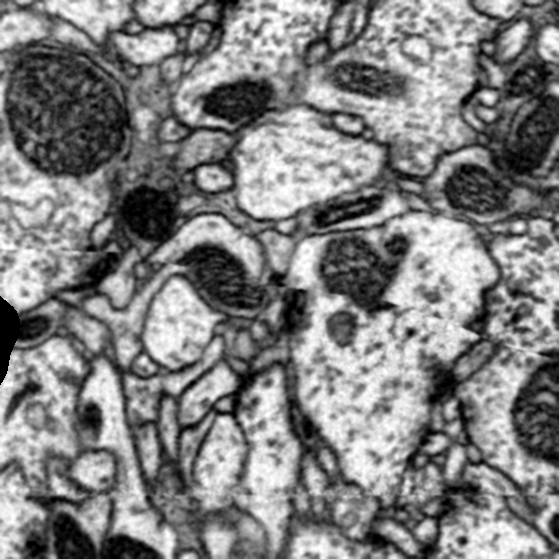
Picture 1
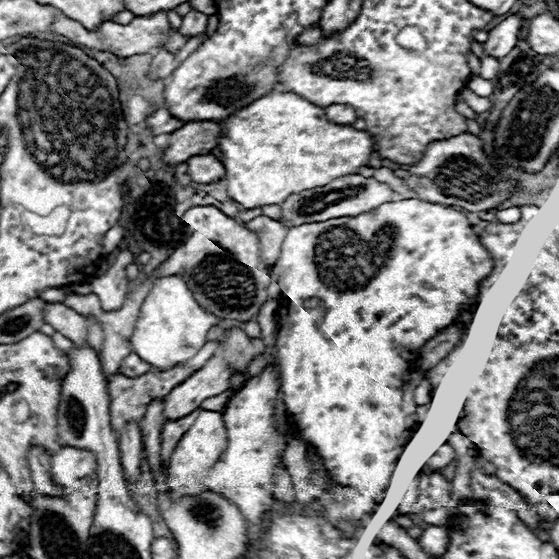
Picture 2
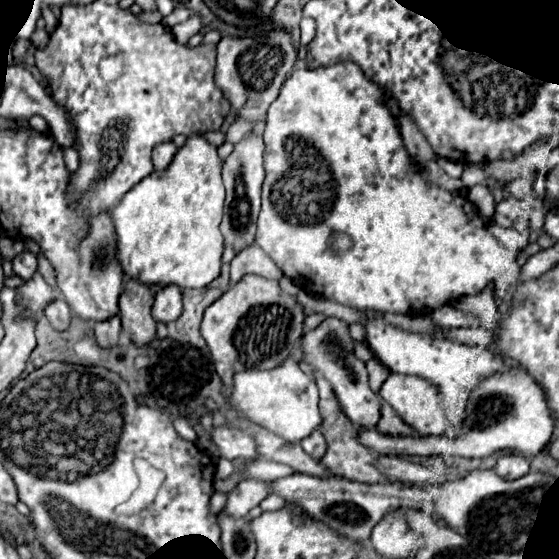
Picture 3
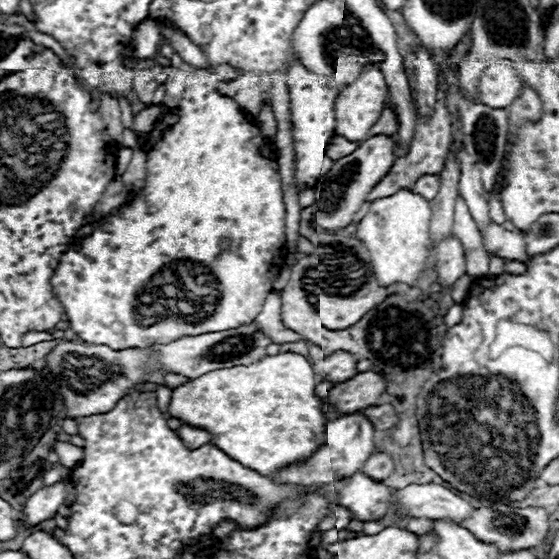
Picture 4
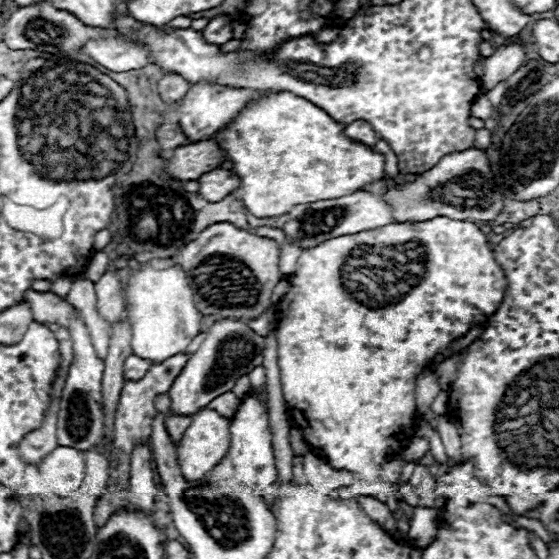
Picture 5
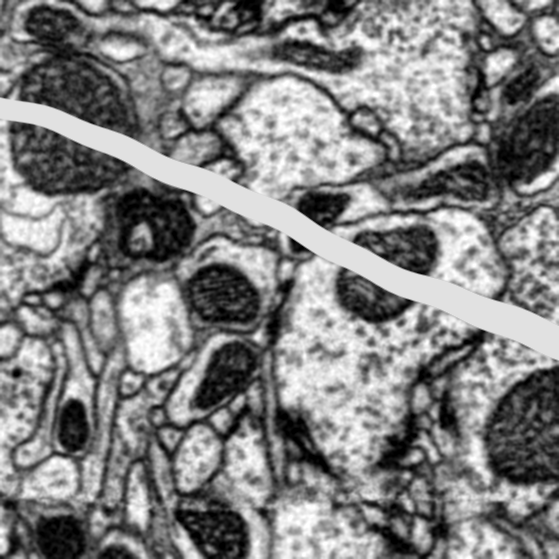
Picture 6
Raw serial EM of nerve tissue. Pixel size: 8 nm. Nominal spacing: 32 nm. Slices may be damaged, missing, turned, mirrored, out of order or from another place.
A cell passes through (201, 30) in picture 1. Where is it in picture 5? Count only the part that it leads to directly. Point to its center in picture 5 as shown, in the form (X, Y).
(220, 30)

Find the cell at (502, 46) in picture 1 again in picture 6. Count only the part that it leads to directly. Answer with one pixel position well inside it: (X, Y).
(497, 65)

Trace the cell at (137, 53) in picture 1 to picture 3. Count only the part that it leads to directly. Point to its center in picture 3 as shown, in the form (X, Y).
(14, 355)

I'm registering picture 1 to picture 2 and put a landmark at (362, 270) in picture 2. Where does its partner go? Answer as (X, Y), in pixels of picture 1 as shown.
(375, 284)

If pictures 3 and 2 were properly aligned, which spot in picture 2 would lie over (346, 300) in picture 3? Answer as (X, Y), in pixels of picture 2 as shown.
(282, 351)

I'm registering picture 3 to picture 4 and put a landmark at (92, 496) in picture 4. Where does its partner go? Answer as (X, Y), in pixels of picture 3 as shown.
(137, 41)

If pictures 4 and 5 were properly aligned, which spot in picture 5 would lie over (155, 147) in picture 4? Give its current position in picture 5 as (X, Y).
(409, 419)

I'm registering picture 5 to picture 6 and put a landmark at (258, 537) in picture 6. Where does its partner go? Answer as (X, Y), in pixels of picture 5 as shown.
(263, 523)

